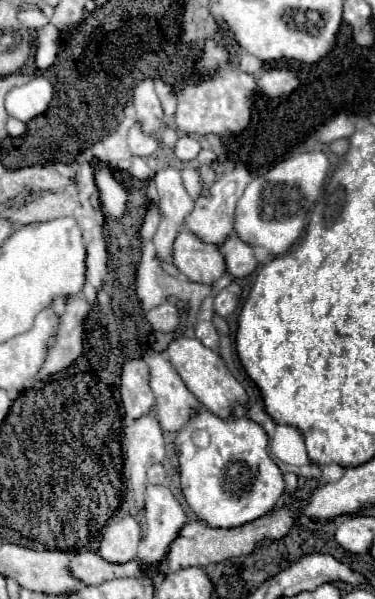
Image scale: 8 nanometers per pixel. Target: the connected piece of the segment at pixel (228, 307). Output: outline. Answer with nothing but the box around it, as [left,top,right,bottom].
[215,284,241,318]

